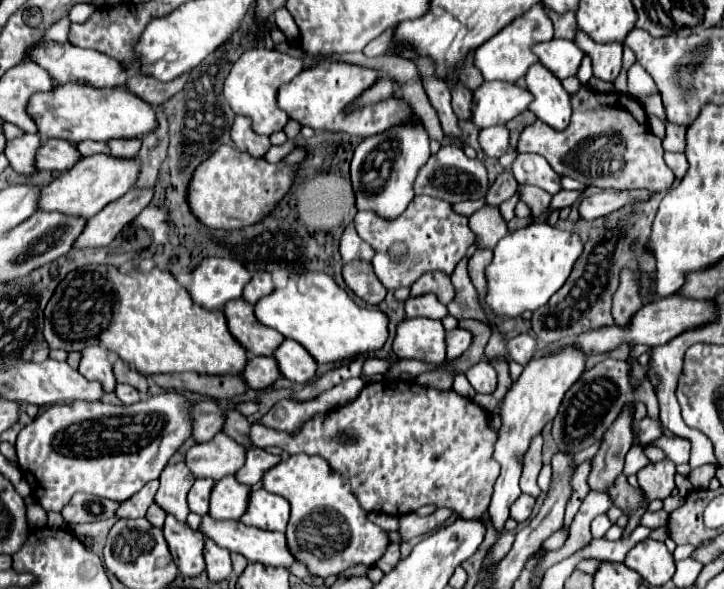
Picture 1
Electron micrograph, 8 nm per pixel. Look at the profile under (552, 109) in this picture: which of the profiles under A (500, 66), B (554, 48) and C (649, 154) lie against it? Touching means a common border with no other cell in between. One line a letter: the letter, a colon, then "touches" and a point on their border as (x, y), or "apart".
A: touches (529, 67)
B: touches (549, 70)
C: touches (569, 119)

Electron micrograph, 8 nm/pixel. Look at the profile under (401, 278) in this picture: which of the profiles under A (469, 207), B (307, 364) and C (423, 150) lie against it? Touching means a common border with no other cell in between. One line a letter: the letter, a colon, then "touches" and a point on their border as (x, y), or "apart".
A: touches (458, 212)
B: apart
C: touches (384, 218)

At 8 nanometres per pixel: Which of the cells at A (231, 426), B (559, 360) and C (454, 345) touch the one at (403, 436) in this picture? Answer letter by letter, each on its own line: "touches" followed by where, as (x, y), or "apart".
A: touches (250, 437)
B: touches (498, 475)
C: apart

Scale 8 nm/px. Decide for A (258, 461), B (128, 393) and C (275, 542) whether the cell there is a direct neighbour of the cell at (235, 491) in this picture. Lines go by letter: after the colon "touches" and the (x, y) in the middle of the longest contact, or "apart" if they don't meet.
A: touches (241, 482)
B: apart
C: touches (222, 519)

